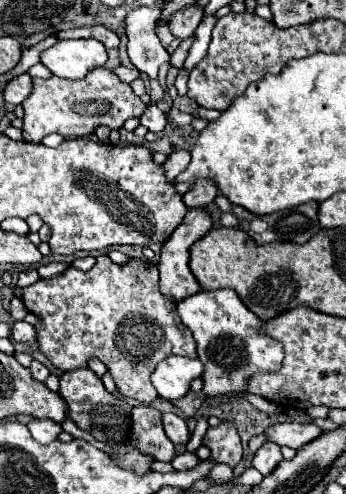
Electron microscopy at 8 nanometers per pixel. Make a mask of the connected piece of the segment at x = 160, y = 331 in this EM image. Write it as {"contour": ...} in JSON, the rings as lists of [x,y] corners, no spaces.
{"contour":[[[98,256],[92,270],[82,272],[76,268],[68,268],[64,274],[58,274],[50,280],[38,280],[32,286],[26,286],[20,290],[18,296],[26,310],[36,314],[40,318],[40,324],[36,326],[38,334],[38,350],[62,372],[86,368],[90,358],[98,358],[106,364],[116,390],[124,398],[134,398],[142,404],[150,404],[158,398],[150,374],[162,362],[162,358],[168,358],[172,354],[178,356],[196,356],[196,342],[192,338],[192,332],[182,324],[180,316],[176,314],[176,304],[168,298],[164,298],[158,290],[158,268],[156,264],[148,264],[142,260],[132,260],[126,266],[114,264],[108,256]]]}

